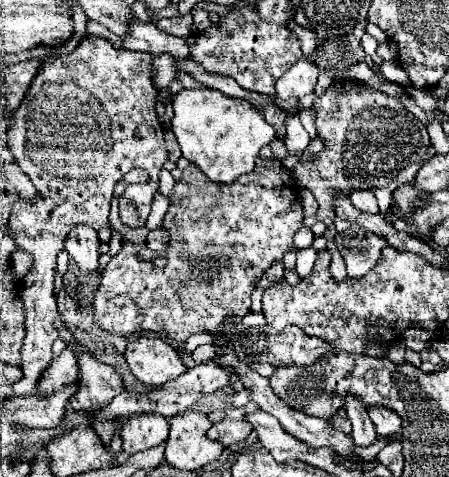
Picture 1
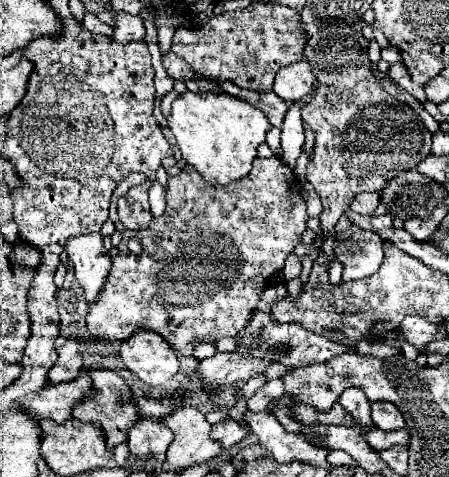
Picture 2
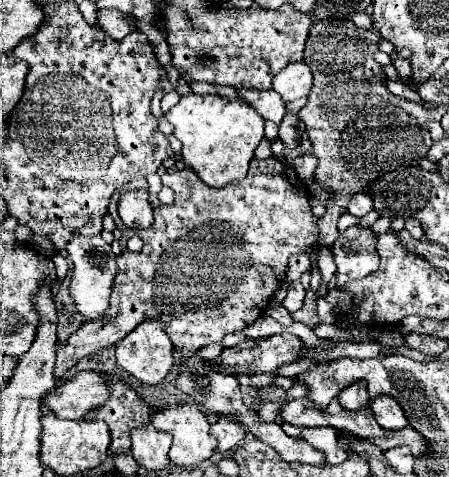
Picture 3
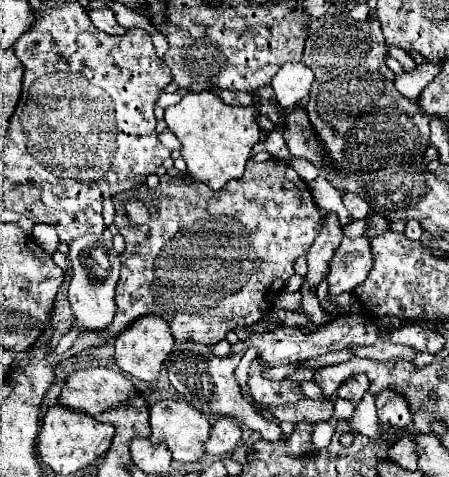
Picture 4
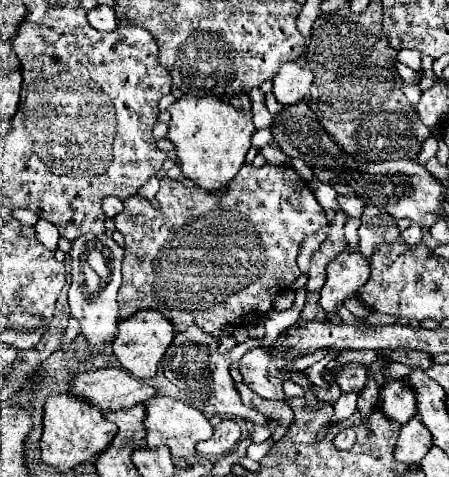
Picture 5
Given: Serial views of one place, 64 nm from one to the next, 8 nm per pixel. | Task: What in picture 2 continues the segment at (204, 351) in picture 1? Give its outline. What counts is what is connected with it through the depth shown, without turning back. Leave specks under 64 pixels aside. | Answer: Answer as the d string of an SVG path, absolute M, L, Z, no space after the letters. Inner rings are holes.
M202 342L194 350L194 358L198 358L198 360L206 360L206 358L210 358L214 354L216 354L216 344L210 344L210 342Z

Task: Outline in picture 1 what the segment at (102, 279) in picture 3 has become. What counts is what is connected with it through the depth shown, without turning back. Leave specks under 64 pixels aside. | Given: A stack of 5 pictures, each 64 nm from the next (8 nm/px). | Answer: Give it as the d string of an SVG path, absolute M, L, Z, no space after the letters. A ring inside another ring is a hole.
M76 226L68 236L66 236L66 252L70 258L78 264L80 272L84 274L100 274L100 238L98 232L88 228L88 226Z

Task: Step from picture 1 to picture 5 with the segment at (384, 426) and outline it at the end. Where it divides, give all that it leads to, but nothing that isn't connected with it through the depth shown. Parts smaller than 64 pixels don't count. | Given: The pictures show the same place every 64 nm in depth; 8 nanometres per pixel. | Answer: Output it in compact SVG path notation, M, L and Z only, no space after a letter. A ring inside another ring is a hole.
M390 380L380 392L378 406L388 418L406 424L416 414L416 392L406 382Z

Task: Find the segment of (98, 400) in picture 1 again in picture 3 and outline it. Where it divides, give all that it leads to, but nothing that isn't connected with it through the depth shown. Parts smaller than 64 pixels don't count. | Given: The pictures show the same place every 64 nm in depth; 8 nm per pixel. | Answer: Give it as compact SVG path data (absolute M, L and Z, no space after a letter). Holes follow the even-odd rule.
M110 378L110 400L92 410L86 420L104 420L110 426L112 444L110 452L128 452L130 450L130 434L132 428L150 424L150 406L122 380Z

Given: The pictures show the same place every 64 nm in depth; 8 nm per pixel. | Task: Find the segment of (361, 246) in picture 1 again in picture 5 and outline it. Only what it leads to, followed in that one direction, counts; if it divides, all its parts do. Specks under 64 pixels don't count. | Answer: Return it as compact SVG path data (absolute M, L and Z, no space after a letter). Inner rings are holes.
M350 246L344 248L344 252L332 260L326 268L328 280L324 288L320 290L318 304L326 312L328 318L336 316L338 308L344 304L344 300L352 298L370 276L370 264L358 254L358 248L350 250Z

